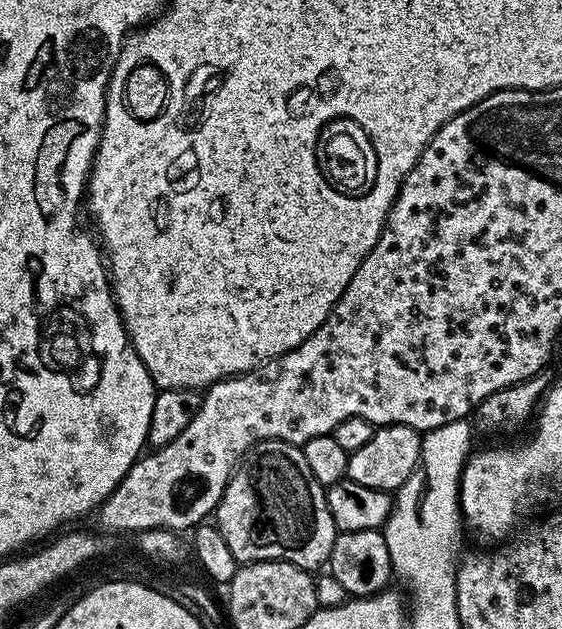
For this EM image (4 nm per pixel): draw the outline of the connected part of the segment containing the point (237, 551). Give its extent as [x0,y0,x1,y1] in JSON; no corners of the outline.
[215,440,339,572]

